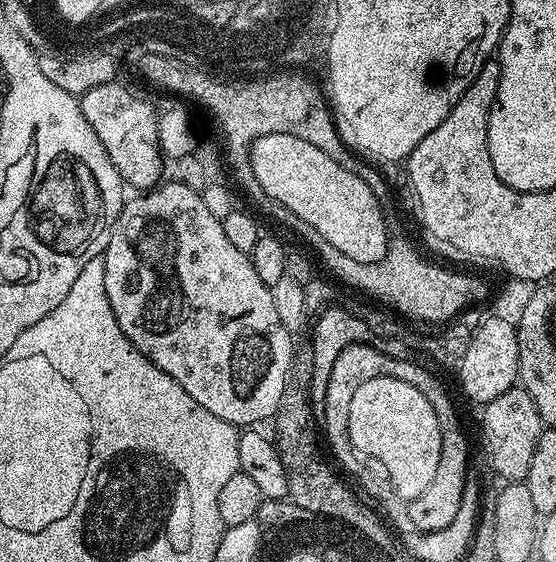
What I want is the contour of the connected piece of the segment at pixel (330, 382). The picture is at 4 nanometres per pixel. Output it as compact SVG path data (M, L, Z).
M356 342L343 348L343 352L335 356L335 364L331 364L331 372L327 376L325 397L319 403L319 426L323 431L324 441L337 444L342 442L343 436L347 433L351 396L355 396L355 388L359 388L359 384L367 384L367 380L372 378L401 378L407 384L411 384L411 388L419 388L419 392L427 396L427 404L435 408L435 416L439 420L441 447L431 482L427 484L427 488L423 488L419 497L410 498L407 502L407 522L418 535L439 532L439 528L447 528L447 524L455 520L455 512L459 512L459 504L463 500L463 488L467 481L465 473L469 470L469 442L461 431L461 422L453 411L453 402L449 399L448 392L437 383L435 375L433 370L424 370L420 361L413 358L399 360L395 356L387 356L387 352L375 348L368 342Z

